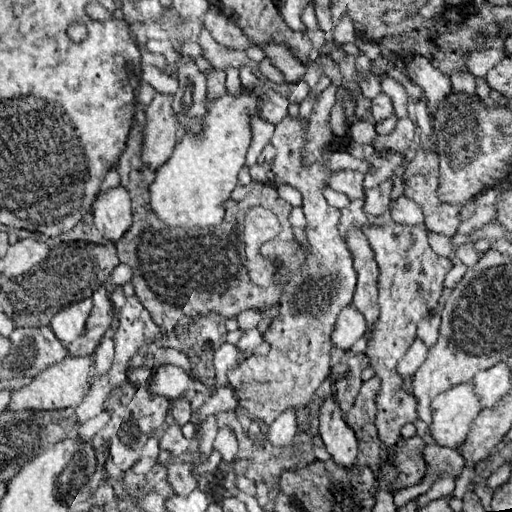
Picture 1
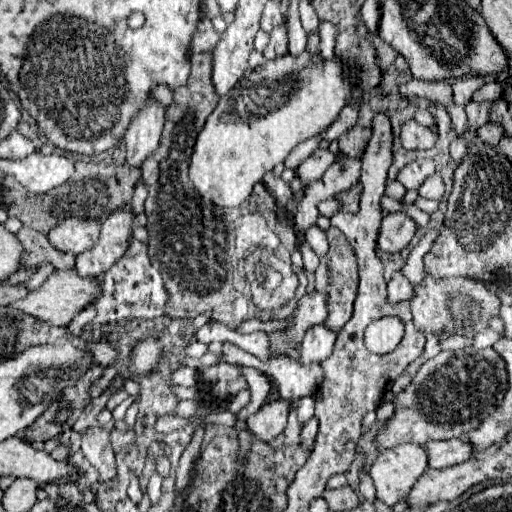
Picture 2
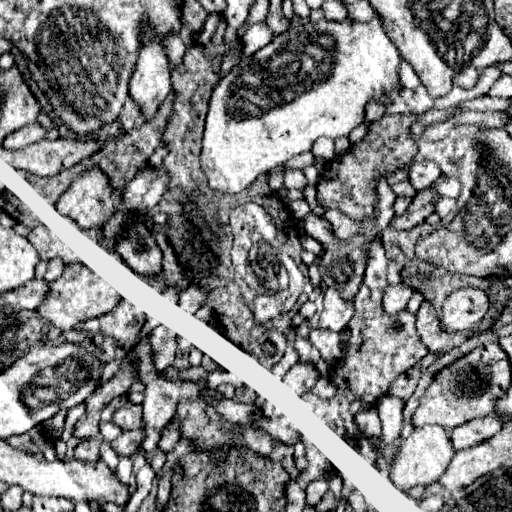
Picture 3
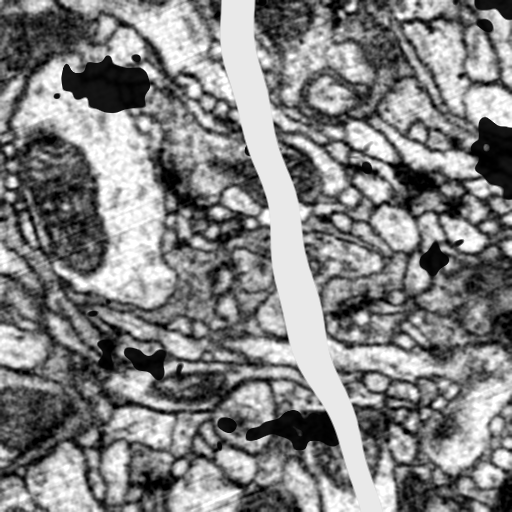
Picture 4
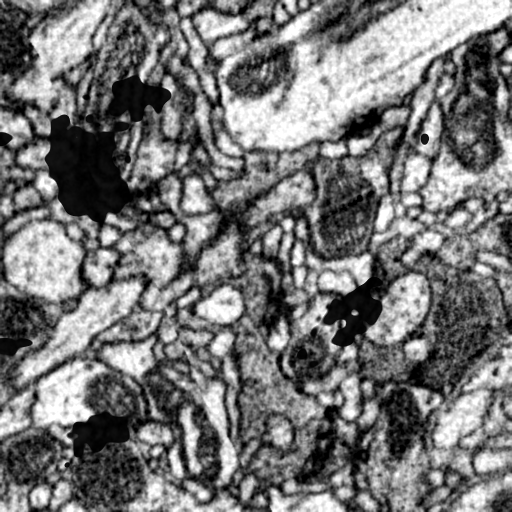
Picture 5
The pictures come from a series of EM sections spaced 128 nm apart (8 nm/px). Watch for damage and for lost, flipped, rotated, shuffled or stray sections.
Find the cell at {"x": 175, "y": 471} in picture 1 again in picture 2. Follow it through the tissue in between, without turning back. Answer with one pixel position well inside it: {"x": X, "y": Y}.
{"x": 120, "y": 441}

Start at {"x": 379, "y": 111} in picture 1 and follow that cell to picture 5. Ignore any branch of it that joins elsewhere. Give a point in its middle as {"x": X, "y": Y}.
{"x": 417, "y": 169}

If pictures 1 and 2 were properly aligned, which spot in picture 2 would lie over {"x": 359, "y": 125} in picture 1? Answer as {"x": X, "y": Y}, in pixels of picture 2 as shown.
{"x": 386, "y": 173}

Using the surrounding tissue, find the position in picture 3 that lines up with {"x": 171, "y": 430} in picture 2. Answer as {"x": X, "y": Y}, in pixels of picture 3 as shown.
{"x": 165, "y": 437}

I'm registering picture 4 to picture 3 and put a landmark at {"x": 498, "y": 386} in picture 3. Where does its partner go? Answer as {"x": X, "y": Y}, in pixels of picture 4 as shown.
{"x": 444, "y": 39}

